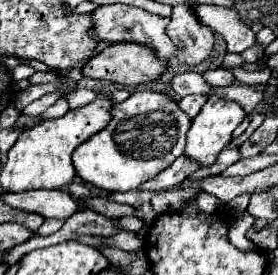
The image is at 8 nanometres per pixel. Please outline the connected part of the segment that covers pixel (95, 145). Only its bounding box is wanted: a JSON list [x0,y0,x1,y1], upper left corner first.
[73,90,189,192]

